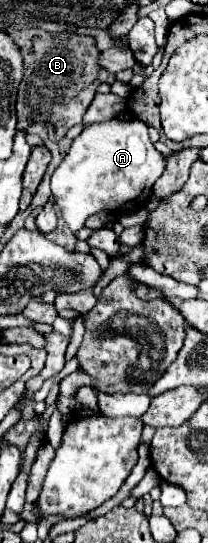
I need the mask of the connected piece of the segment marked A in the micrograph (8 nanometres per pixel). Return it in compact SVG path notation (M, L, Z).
M113 118L101 124L89 124L81 136L77 136L51 176L51 190L61 218L77 234L89 216L99 212L123 214L143 208L151 198L155 180L163 174L163 154L155 150L147 134L143 120Z

